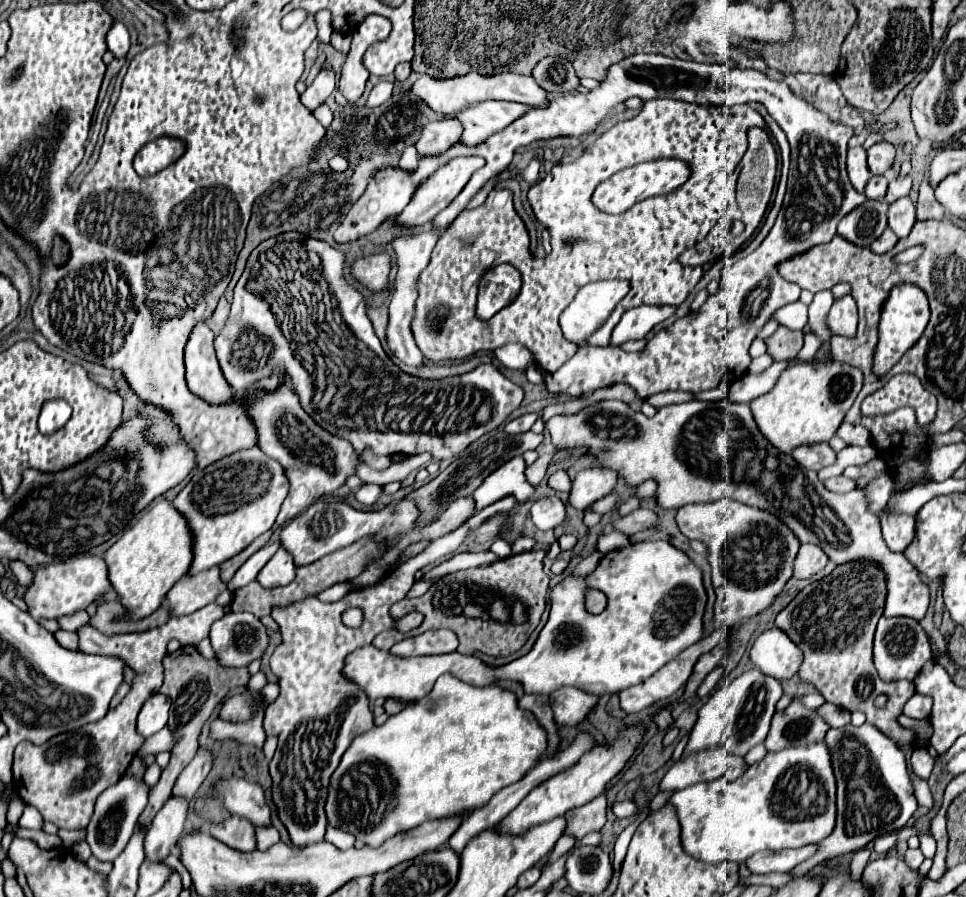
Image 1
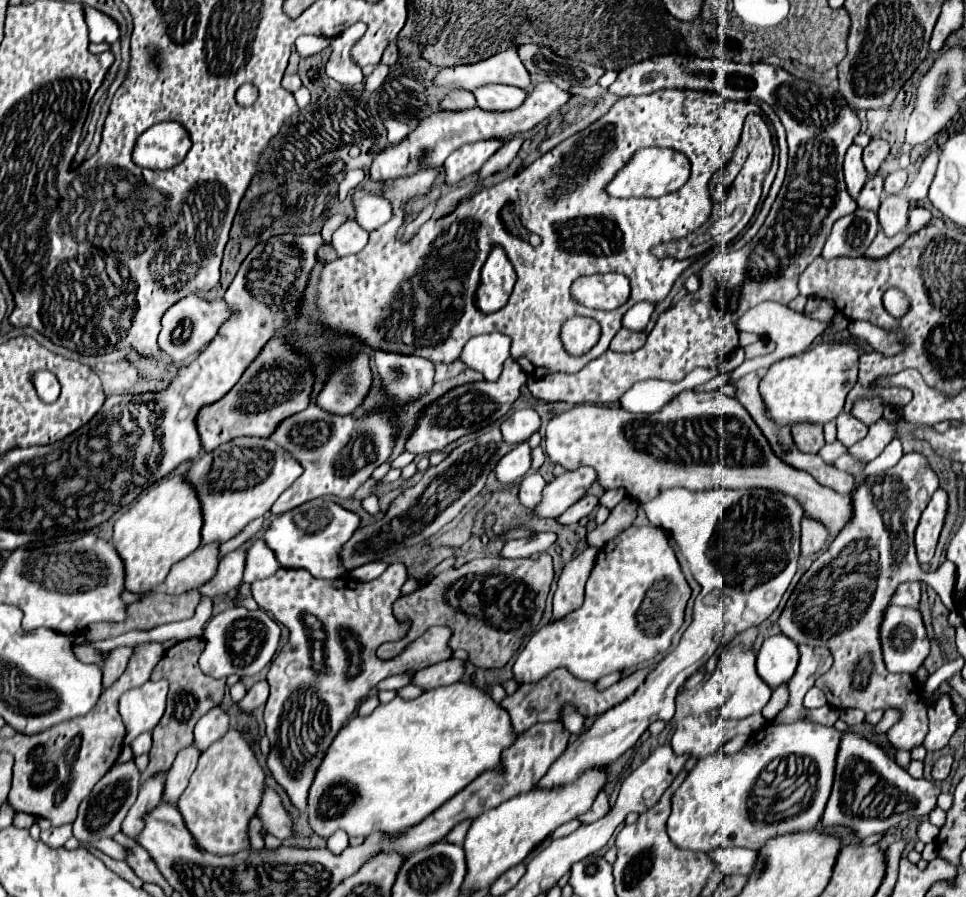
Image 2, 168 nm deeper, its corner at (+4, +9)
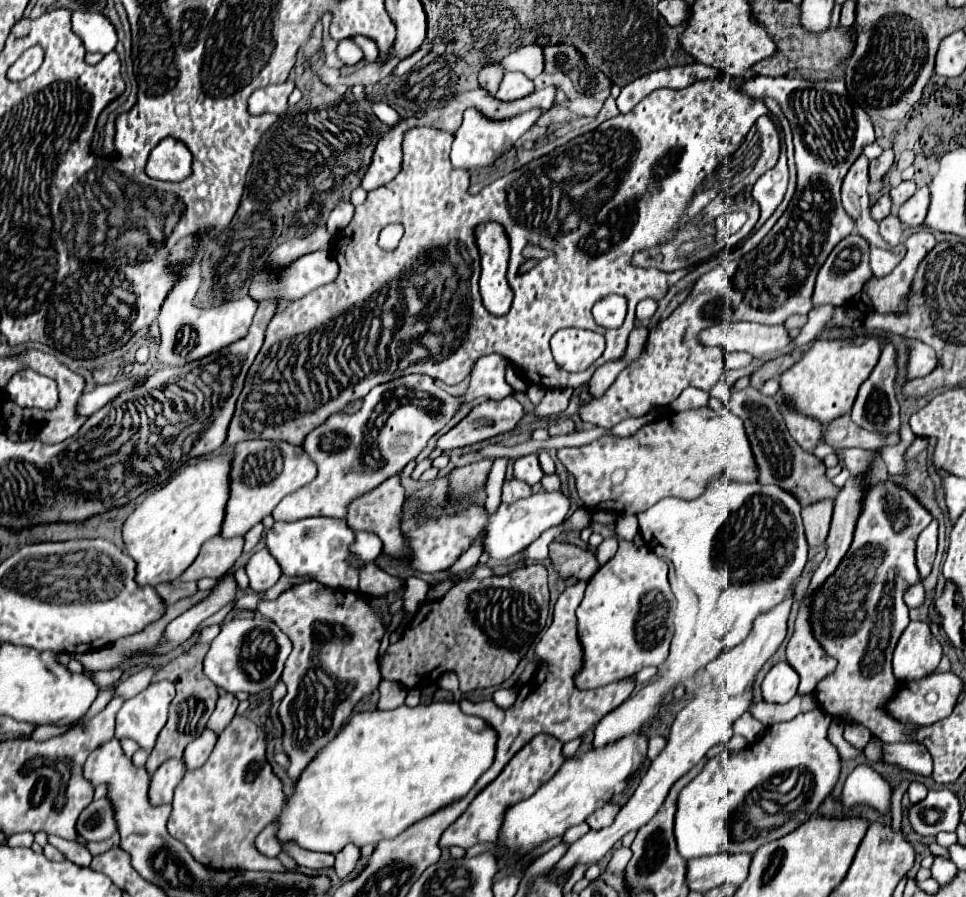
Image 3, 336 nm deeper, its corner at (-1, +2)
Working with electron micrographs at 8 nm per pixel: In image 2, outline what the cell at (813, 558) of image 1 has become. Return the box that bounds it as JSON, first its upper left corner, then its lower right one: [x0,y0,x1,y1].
[802,518,828,556]

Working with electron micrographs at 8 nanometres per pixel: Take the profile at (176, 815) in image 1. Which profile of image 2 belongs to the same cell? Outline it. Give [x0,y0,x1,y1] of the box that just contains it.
[162,744,200,804]

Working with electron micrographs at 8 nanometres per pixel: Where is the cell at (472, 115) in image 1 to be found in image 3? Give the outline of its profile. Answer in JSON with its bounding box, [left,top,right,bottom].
[495,73,533,101]

